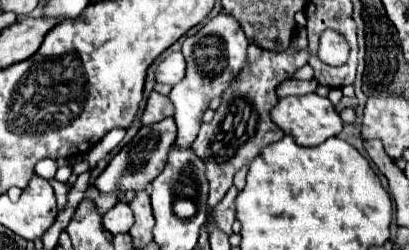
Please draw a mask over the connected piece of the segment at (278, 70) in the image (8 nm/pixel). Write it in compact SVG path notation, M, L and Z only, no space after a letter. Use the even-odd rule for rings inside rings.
M248 47L246 67L240 71L238 79L222 93L222 103L216 109L216 115L210 123L202 123L196 141L192 143L198 157L206 161L208 181L210 181L210 197L208 205L214 207L224 193L232 187L232 177L242 167L250 165L250 161L266 147L266 143L274 143L284 137L284 131L270 121L270 109L278 101L276 85L288 77L292 77L302 65L308 61L308 51L286 49L282 53L264 51L260 47Z

